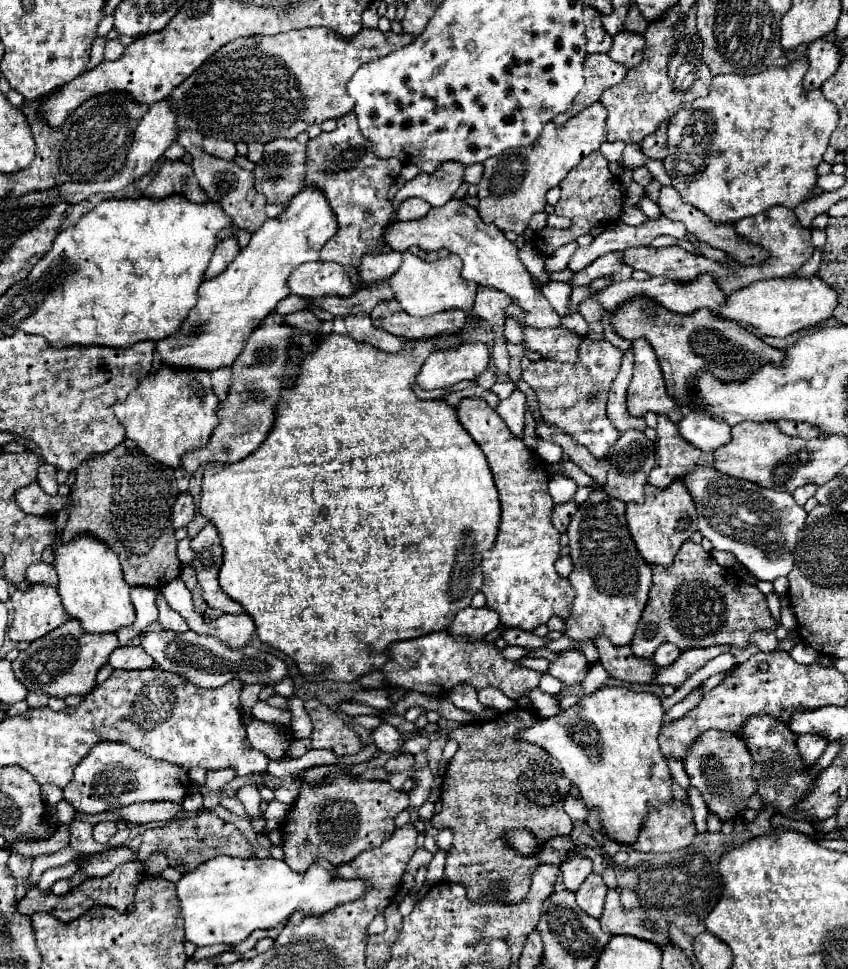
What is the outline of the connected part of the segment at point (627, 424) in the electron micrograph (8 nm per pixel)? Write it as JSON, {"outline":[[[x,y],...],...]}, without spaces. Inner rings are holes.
{"outline":[[[628,350],[622,358],[620,372],[618,372],[618,376],[612,382],[612,388],[608,392],[608,418],[614,422],[614,426],[620,432],[626,432],[630,428],[634,428],[634,430],[646,428],[644,418],[630,416],[626,410],[626,388],[628,388],[630,378],[632,378],[632,362],[634,362],[634,354],[632,354],[632,350]]]}

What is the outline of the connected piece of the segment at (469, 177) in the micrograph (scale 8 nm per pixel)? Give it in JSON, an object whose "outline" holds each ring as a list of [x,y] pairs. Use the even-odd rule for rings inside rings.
{"outline":[[[470,164],[470,166],[466,168],[466,172],[464,172],[464,180],[466,180],[468,184],[478,184],[480,178],[482,178],[482,172],[484,172],[482,164]]]}

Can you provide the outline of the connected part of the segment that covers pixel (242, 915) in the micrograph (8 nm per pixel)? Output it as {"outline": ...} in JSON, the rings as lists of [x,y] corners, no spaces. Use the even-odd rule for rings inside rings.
{"outline":[[[216,856],[200,864],[194,872],[182,876],[176,884],[176,896],[180,898],[180,908],[184,916],[186,940],[194,946],[212,946],[212,944],[238,944],[246,940],[258,928],[274,928],[280,922],[288,920],[294,912],[302,912],[308,916],[326,914],[342,904],[352,900],[366,898],[372,890],[372,882],[366,878],[344,880],[338,876],[336,866],[328,860],[314,860],[306,872],[294,872],[284,860],[276,858],[232,858],[232,856]]]}

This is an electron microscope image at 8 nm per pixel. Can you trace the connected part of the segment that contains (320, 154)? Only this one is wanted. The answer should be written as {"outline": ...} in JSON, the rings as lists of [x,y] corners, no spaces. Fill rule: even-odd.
{"outline":[[[348,112],[338,118],[336,130],[322,132],[308,142],[306,166],[306,184],[322,188],[338,220],[338,232],[320,250],[320,260],[350,266],[358,272],[364,254],[380,254],[384,250],[384,240],[380,236],[394,214],[388,188],[398,178],[404,164],[398,158],[378,158],[370,148],[370,140],[360,132],[356,114]]]}

